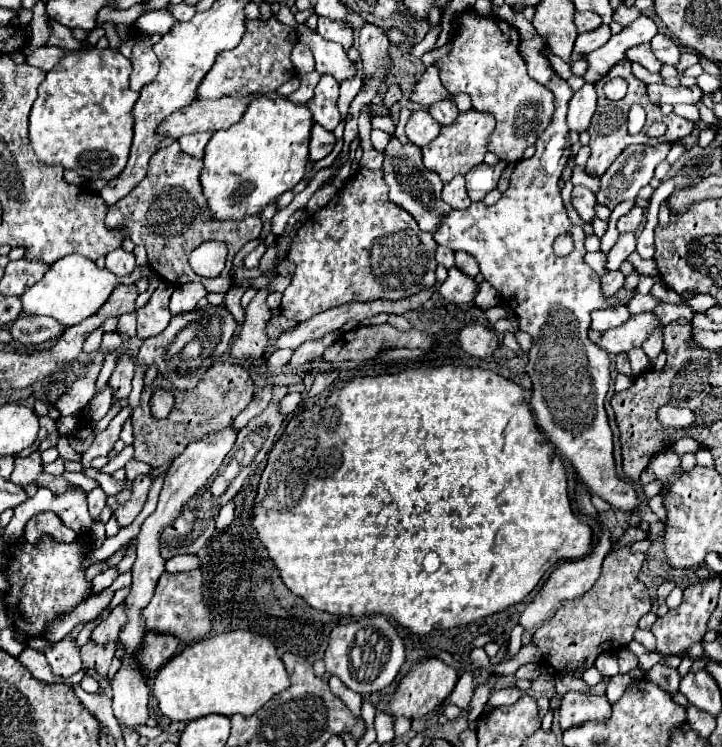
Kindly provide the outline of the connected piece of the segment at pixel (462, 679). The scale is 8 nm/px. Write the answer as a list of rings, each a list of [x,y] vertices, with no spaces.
[[[465,671],[459,677],[451,695],[445,699],[442,706],[446,707],[448,705],[454,704],[460,708],[468,707],[472,699],[472,684],[474,690],[475,686],[473,683],[473,671]]]

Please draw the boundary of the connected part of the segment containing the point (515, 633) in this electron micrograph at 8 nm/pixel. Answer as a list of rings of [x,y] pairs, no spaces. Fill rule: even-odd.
[[[517,625],[512,630],[511,635],[510,635],[510,642],[508,645],[509,659],[514,657],[519,652],[520,648],[522,647],[521,637],[522,637],[523,632],[524,632],[524,629],[520,625]]]

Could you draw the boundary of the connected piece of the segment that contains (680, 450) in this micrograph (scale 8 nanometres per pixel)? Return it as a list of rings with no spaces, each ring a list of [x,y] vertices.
[[[689,437],[677,439],[675,445],[673,445],[673,449],[675,449],[675,453],[677,453],[679,457],[683,457],[685,453],[697,453],[699,447],[701,447],[701,445],[699,445],[695,439],[689,439]]]

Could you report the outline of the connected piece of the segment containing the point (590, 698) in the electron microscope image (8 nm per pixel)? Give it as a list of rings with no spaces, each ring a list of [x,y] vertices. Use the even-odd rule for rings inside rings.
[[[567,691],[559,709],[559,723],[565,731],[567,727],[587,723],[587,721],[603,721],[611,717],[611,703],[605,695],[593,695],[583,691]]]

